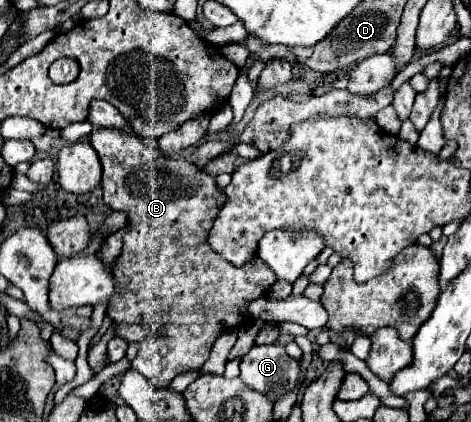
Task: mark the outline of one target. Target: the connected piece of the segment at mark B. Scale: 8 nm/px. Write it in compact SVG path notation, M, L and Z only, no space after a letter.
M106 127L106 129L92 129L92 133L90 133L90 143L94 145L96 153L100 155L102 169L104 169L104 179L102 179L104 203L106 203L110 209L114 209L114 211L124 211L124 213L128 213L130 225L132 225L132 229L124 235L124 247L122 247L122 253L120 253L120 257L118 257L118 261L116 261L116 267L114 267L114 273L116 273L116 277L118 277L118 285L122 287L122 293L116 295L116 297L110 301L110 305L108 305L108 315L110 315L112 321L116 321L116 323L150 323L150 325L156 327L156 329L164 329L164 333L160 335L160 339L158 339L158 335L150 335L148 339L142 341L142 347L140 347L140 351L138 351L138 357L132 361L132 367L134 367L136 371L140 371L142 375L146 375L152 383L158 383L158 387L160 387L160 385L168 385L178 373L188 371L188 369L200 369L202 363L208 359L210 347L214 345L216 337L218 337L224 329L242 327L242 325L250 323L250 317L248 317L248 313L246 313L246 303L248 303L250 299L256 299L258 295L266 295L268 289L270 289L270 285L272 285L276 279L274 279L274 273L272 273L266 265L264 265L264 269L256 269L256 267L260 267L260 263L256 263L256 261L254 261L254 263L248 263L246 267L234 267L232 263L224 261L218 253L214 253L212 247L206 243L206 235L208 235L208 231L210 231L210 227L212 227L212 223L214 223L214 219L216 219L216 215L218 215L218 207L222 207L222 199L224 199L224 191L220 191L220 189L216 187L216 179L214 179L214 177L202 173L200 167L196 167L194 163L188 163L188 161L184 161L184 159L160 157L160 153L158 153L154 147L146 147L140 137L134 137L132 133L126 133L126 131L122 131L122 129L112 129L112 127Z

